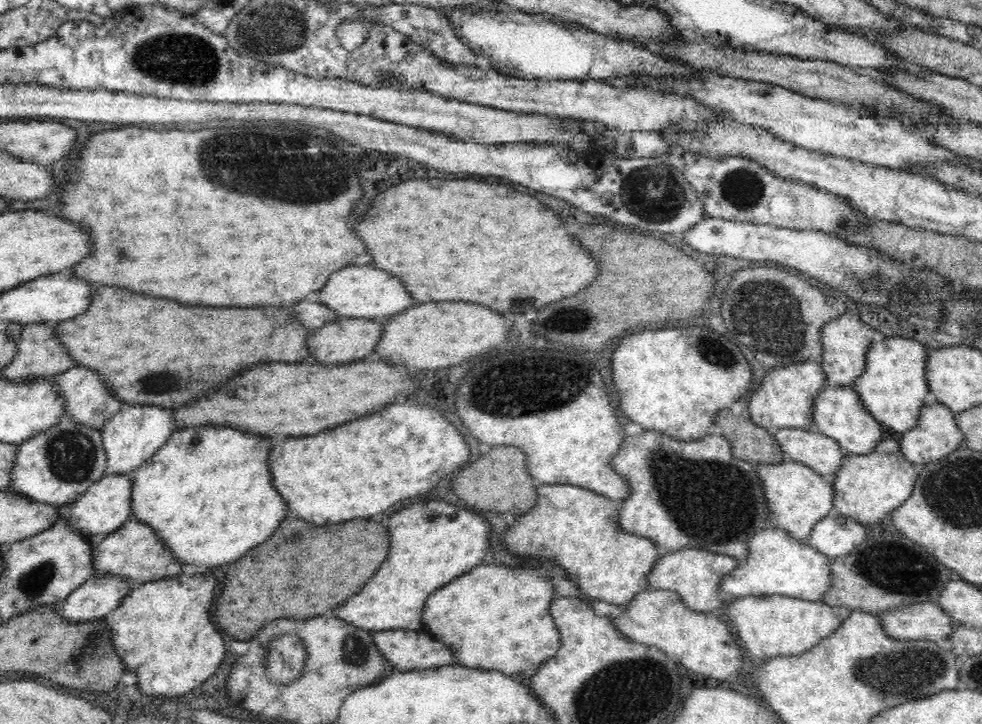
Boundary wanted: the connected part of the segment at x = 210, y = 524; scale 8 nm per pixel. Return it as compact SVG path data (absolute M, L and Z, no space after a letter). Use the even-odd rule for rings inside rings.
M184 428L174 431L166 444L132 478L133 518L149 524L182 564L220 566L238 560L250 548L268 540L286 516L284 500L280 500L280 496L276 496L276 488L268 484L268 464L264 464L268 448L272 448L270 440L244 436L244 432L236 432L236 428ZM194 446L198 456L186 452Z

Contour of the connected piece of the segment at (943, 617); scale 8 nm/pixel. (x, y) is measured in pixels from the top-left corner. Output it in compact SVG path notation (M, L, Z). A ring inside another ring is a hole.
M934 602L902 605L900 608L880 612L880 623L888 636L900 640L929 640L937 644L948 643L952 634L952 620Z

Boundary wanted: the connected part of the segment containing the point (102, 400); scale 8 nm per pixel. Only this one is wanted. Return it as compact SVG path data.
M79 365L56 376L55 380L60 386L60 395L63 395L64 411L67 412L68 419L100 431L108 420L124 406L120 399L112 395L112 389L109 388L107 380L102 380L102 378L99 372Z

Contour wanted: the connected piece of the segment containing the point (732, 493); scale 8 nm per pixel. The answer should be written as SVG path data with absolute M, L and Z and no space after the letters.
M648 429L646 432L642 432L642 436L634 436L634 438L632 436L626 436L626 440L623 440L620 450L611 462L611 466L613 470L627 480L629 488L631 488L628 498L620 503L618 519L622 530L632 535L649 538L656 545L660 557L679 551L680 549L697 548L704 549L708 552L720 553L721 555L732 556L732 558L738 559L741 564L744 564L744 560L747 559L749 552L748 536L752 536L752 532L758 532L758 530L766 528L764 522L769 522L767 499L764 500L764 486L763 482L761 482L759 472L757 472L756 465L750 464L745 460L734 458L729 440L716 430L702 437L700 440L695 441L674 439L671 436L666 436L664 433L656 432L654 429Z

